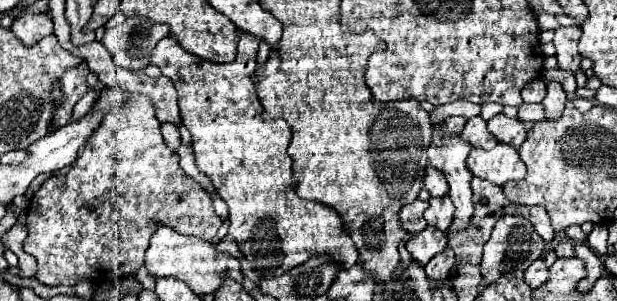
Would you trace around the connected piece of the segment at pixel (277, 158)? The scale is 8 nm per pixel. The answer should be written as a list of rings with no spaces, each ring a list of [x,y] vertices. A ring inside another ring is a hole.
[[[250,33],[238,35],[238,57],[234,63],[210,63],[204,61],[184,49],[172,39],[162,39],[150,57],[150,63],[162,69],[176,91],[178,91],[178,105],[182,123],[188,127],[192,135],[192,147],[196,153],[198,169],[212,181],[218,195],[226,201],[230,211],[230,229],[228,235],[238,243],[240,253],[252,261],[252,269],[264,277],[278,277],[286,271],[306,263],[314,255],[324,255],[330,261],[338,263],[342,269],[350,269],[358,263],[358,251],[348,233],[344,233],[340,215],[320,203],[300,199],[294,191],[292,181],[292,159],[288,155],[288,143],[292,137],[292,129],[282,119],[278,121],[264,121],[262,117],[262,103],[256,95],[254,75],[256,75],[256,55],[258,55],[260,39]]]

